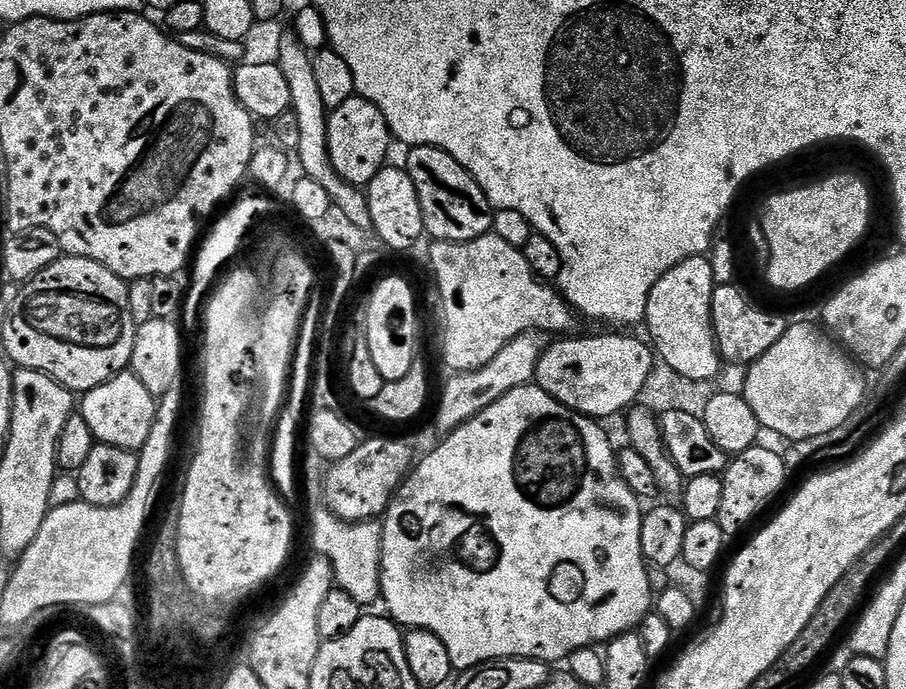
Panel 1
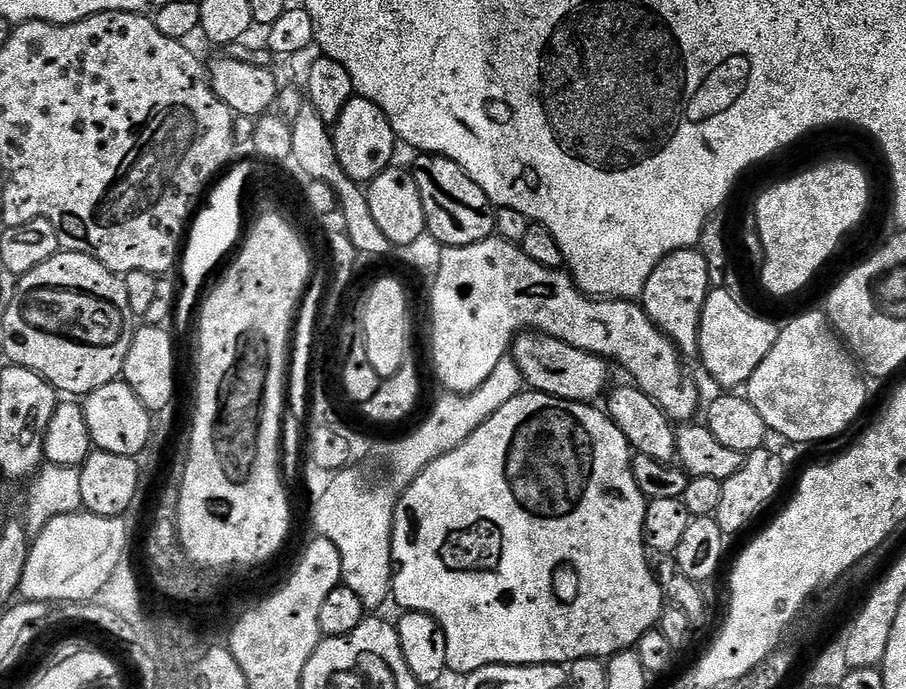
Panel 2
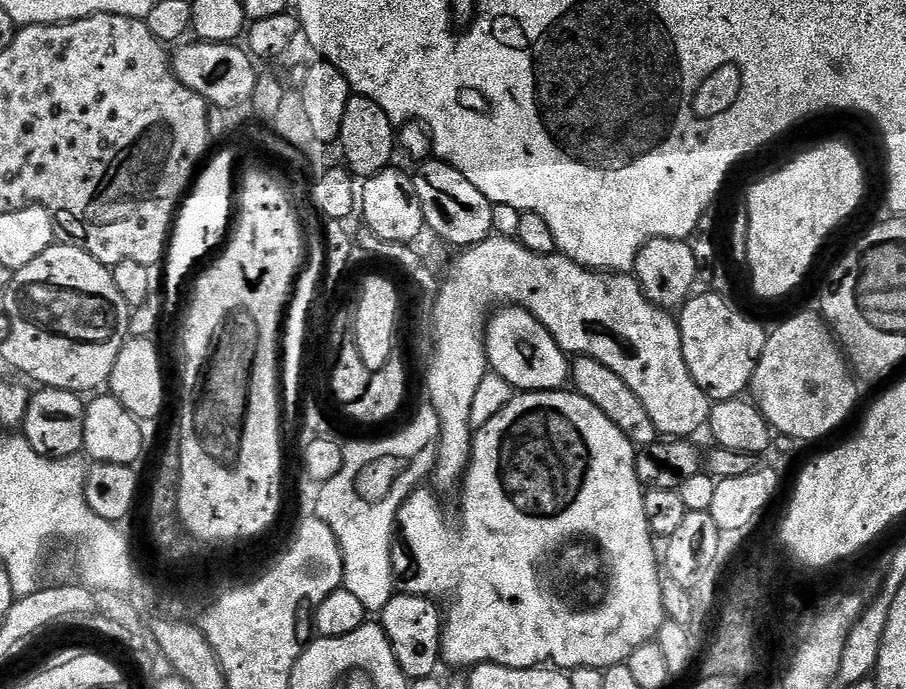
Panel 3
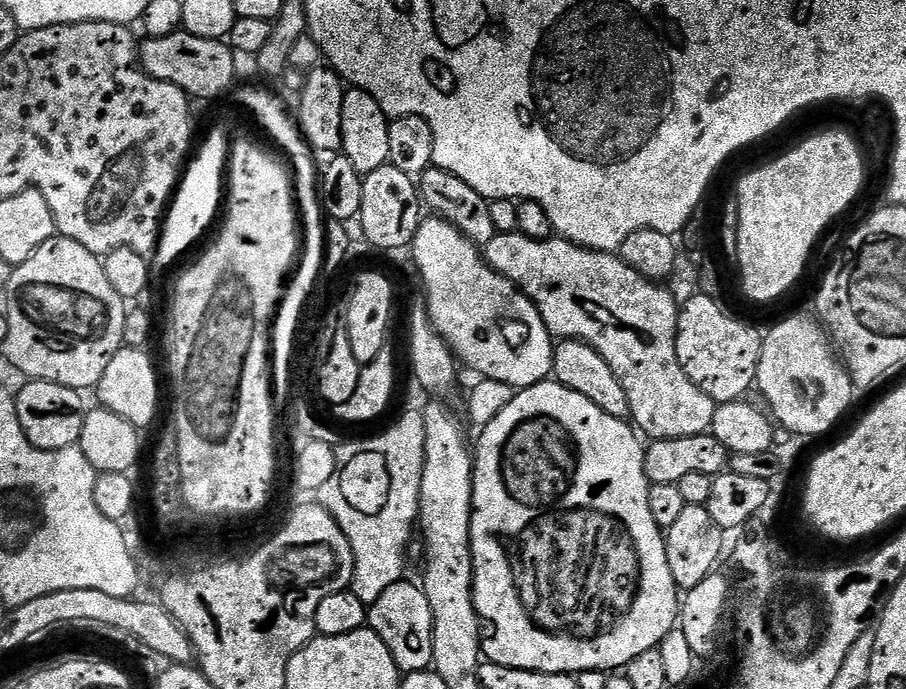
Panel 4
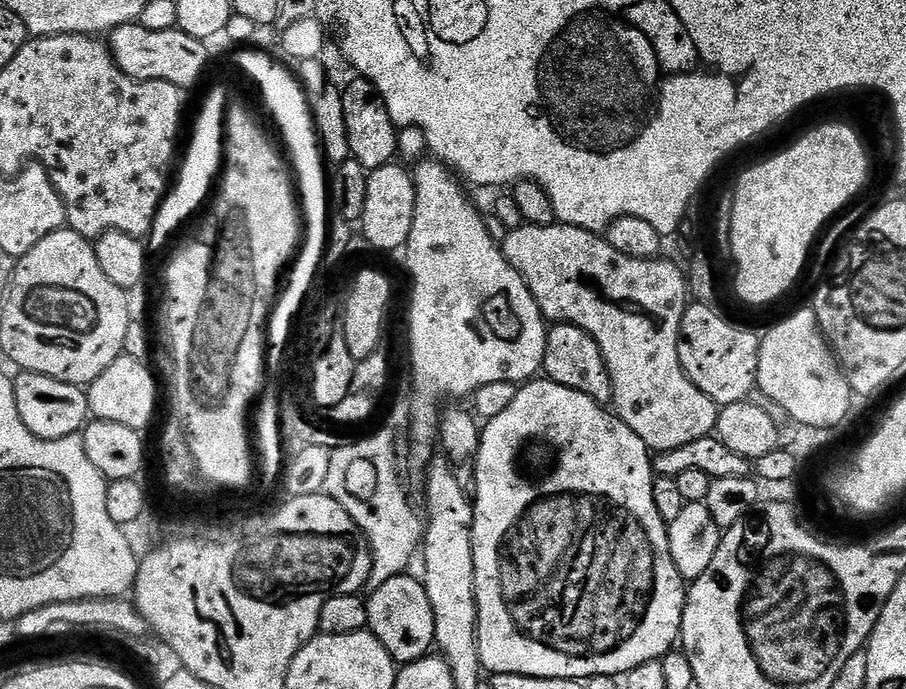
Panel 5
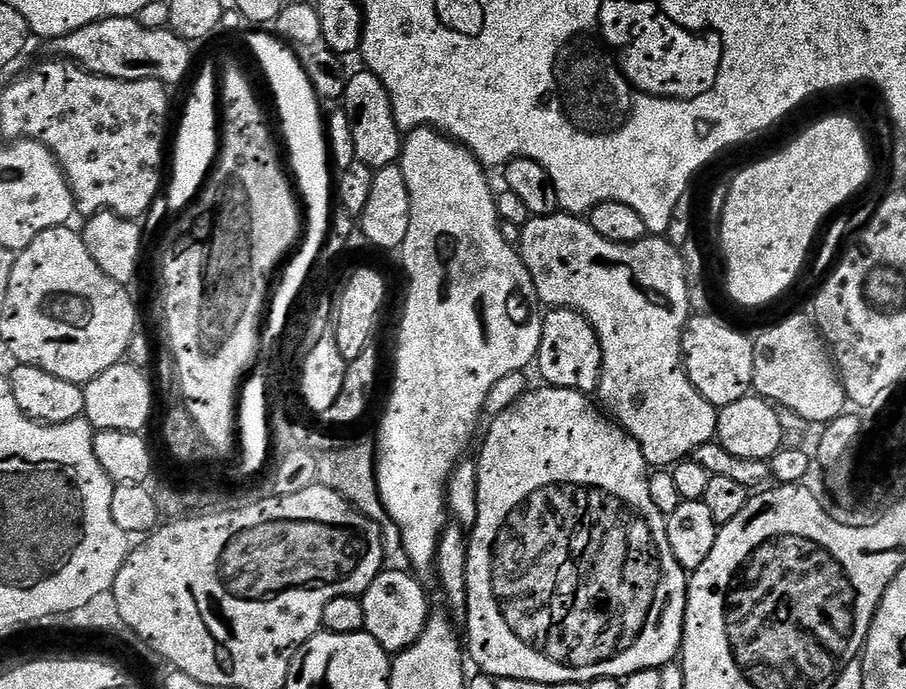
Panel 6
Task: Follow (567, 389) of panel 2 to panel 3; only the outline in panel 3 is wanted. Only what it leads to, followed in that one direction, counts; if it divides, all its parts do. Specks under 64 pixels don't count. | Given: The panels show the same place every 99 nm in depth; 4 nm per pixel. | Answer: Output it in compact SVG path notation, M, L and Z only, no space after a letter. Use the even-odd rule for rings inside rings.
M501 307L487 321L482 340L488 350L489 369L506 378L506 382L510 382L514 390L554 392L563 389L569 383L569 357L558 346L558 342L554 342L546 326L542 326L542 322L538 322L524 308Z

